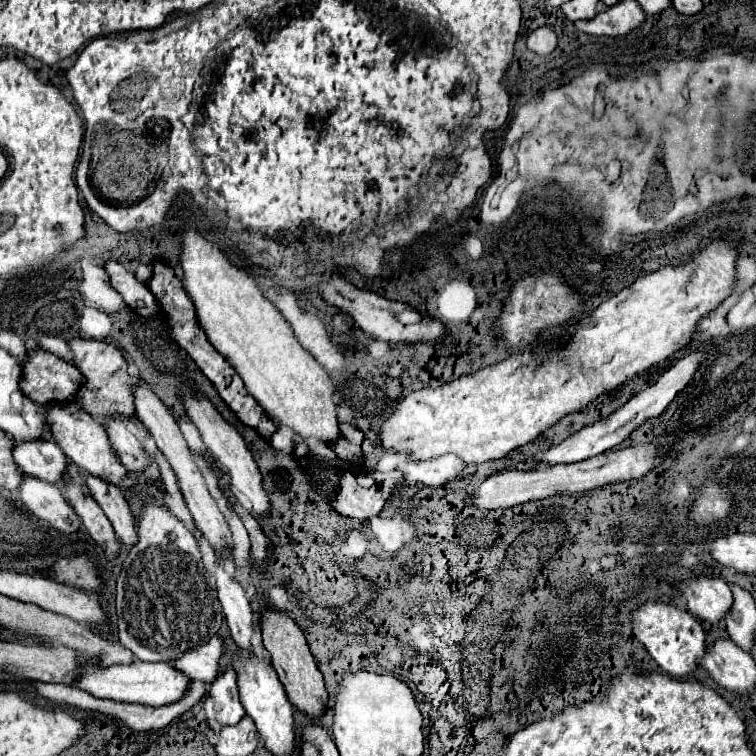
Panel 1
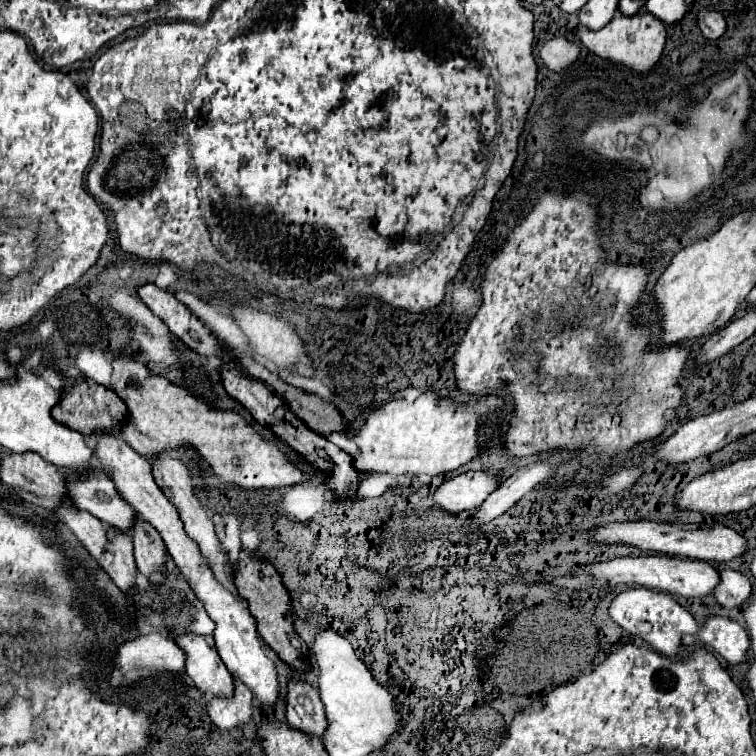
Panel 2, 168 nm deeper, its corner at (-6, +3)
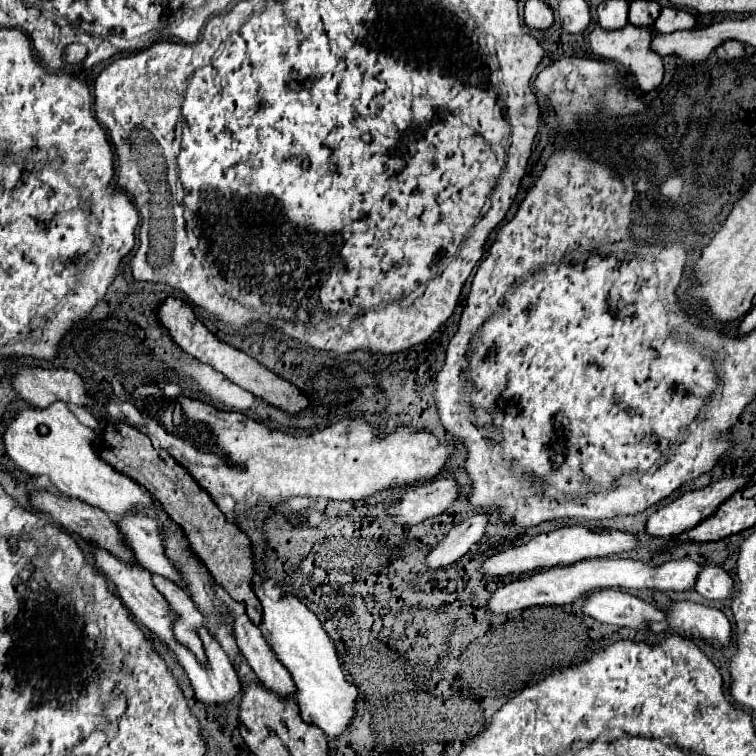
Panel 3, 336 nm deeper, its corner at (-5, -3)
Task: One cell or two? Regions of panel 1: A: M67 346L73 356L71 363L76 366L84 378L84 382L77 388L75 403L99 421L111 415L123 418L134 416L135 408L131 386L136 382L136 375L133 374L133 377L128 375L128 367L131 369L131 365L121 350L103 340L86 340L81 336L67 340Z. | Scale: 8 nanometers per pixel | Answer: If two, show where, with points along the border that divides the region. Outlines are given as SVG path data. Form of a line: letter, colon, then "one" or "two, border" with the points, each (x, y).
A: one

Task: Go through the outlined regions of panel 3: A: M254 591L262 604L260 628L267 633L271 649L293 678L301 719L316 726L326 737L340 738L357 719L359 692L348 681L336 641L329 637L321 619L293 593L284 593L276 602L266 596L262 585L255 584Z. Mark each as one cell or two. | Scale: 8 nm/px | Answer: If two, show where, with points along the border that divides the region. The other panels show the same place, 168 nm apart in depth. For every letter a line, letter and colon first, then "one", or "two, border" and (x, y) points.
A: one

